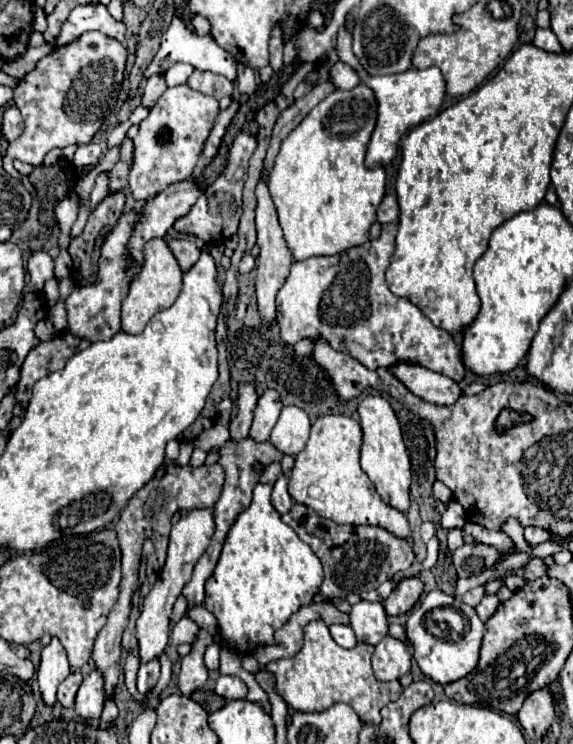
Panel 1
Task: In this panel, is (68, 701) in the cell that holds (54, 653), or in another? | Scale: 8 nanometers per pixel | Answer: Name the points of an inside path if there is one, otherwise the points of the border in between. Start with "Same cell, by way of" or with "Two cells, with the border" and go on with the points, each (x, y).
Two cells, with the border (57, 701), (58, 685), (60, 685), (60, 683), (62, 683), (62, 681), (64, 681), (64, 679), (68, 677), (68, 675), (70, 675), (72, 670)

